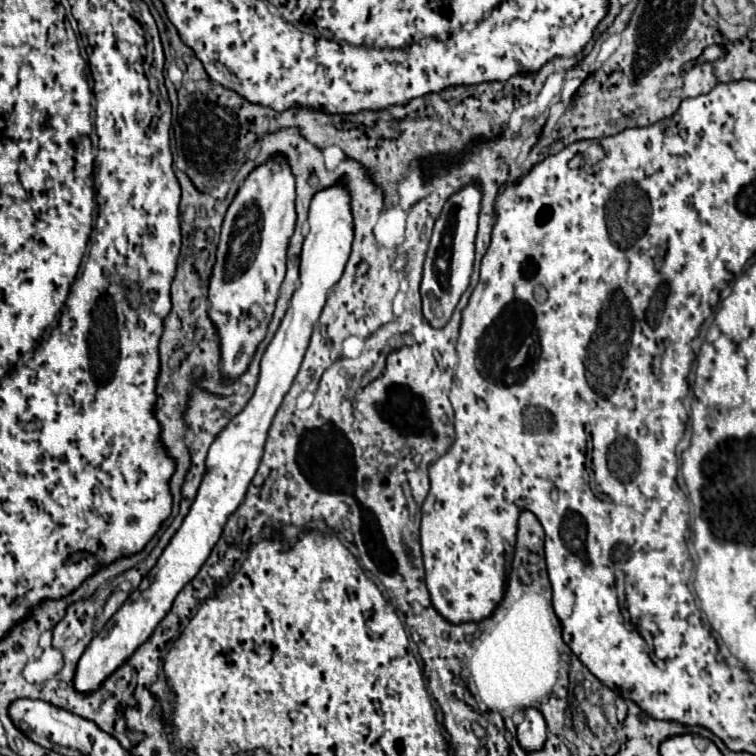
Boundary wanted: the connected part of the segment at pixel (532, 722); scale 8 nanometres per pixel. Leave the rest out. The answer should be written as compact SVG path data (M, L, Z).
M529 708L525 710L525 720L517 726L517 740L521 744L521 748L531 754L531 752L537 752L545 746L547 742L547 726L545 726L545 720L543 716Z

